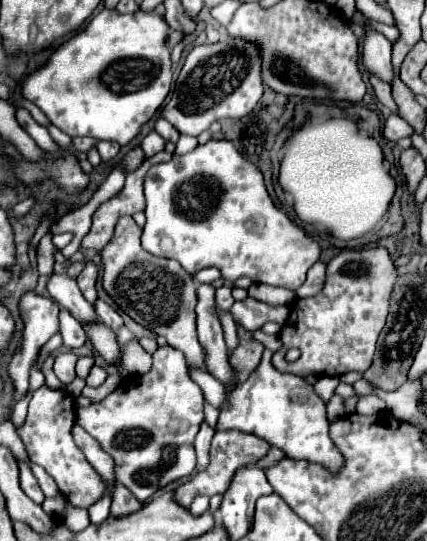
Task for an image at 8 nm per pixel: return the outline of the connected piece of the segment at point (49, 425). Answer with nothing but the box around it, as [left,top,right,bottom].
[18,385,106,507]

